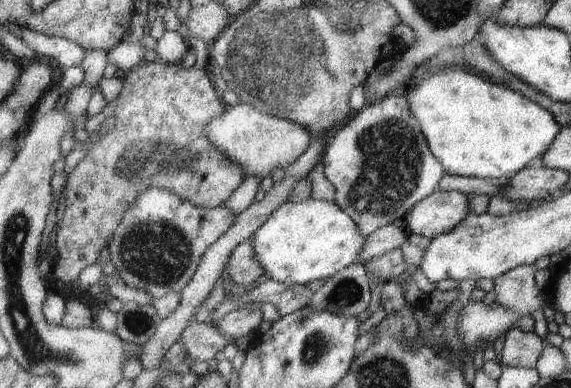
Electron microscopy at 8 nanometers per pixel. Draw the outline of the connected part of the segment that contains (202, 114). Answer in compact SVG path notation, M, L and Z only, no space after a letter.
M158 58L143 62L123 77L122 94L116 100L107 103L100 114L88 117L83 124L84 135L88 135L100 132L106 118L116 118L116 126L106 134L104 145L96 152L86 154L67 175L64 184L64 212L58 216L55 238L58 256L51 270L51 279L59 279L64 283L74 282L80 278L84 268L98 263L102 250L109 248L110 239L116 234L124 214L135 206L138 196L144 190L148 190L148 187L164 187L164 190L174 192L194 203L194 206L214 208L225 205L234 191L245 181L242 166L234 164L218 148L214 148L204 134L206 126L226 112L225 100L221 92L214 88L209 67L201 70L184 68Z

